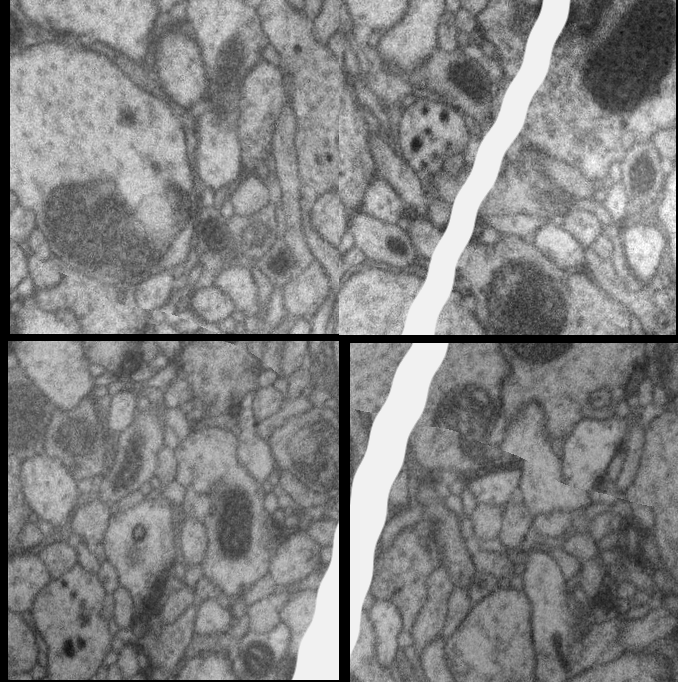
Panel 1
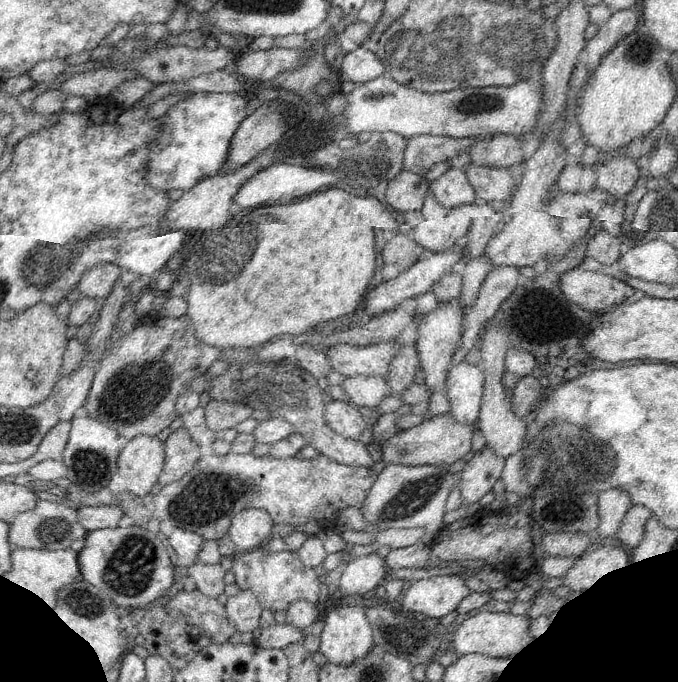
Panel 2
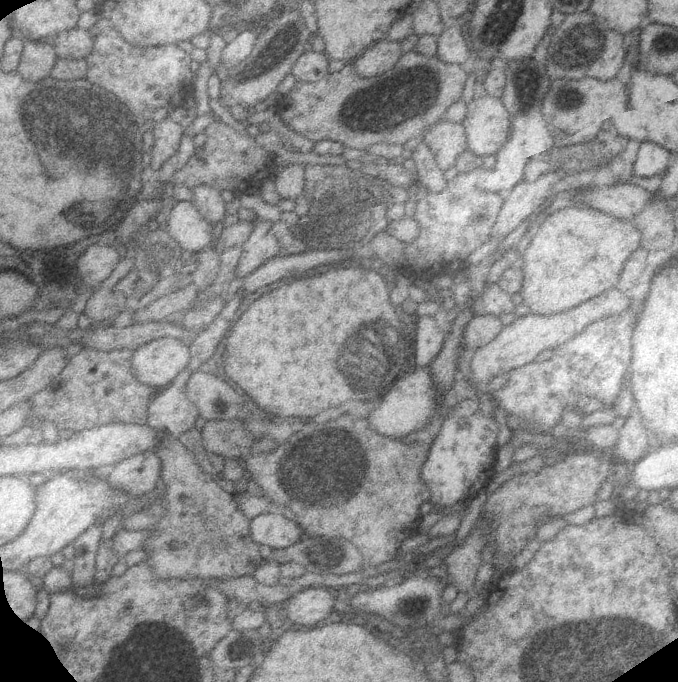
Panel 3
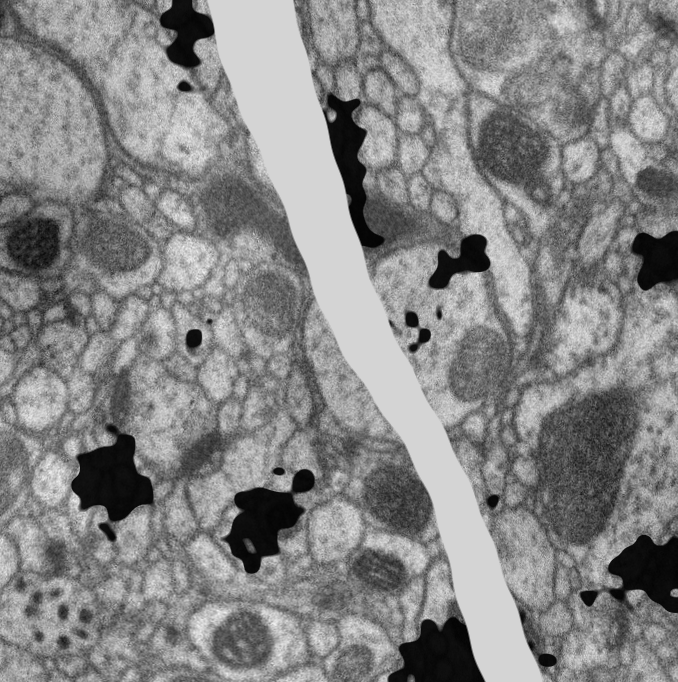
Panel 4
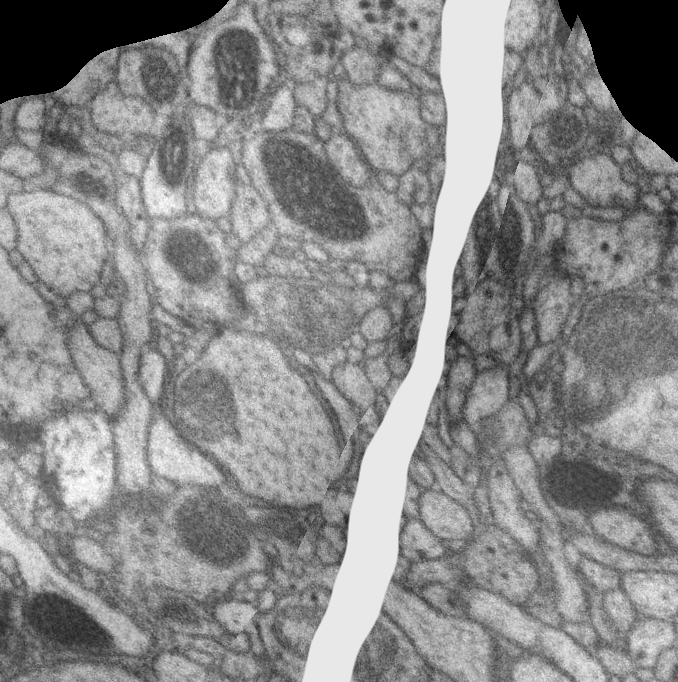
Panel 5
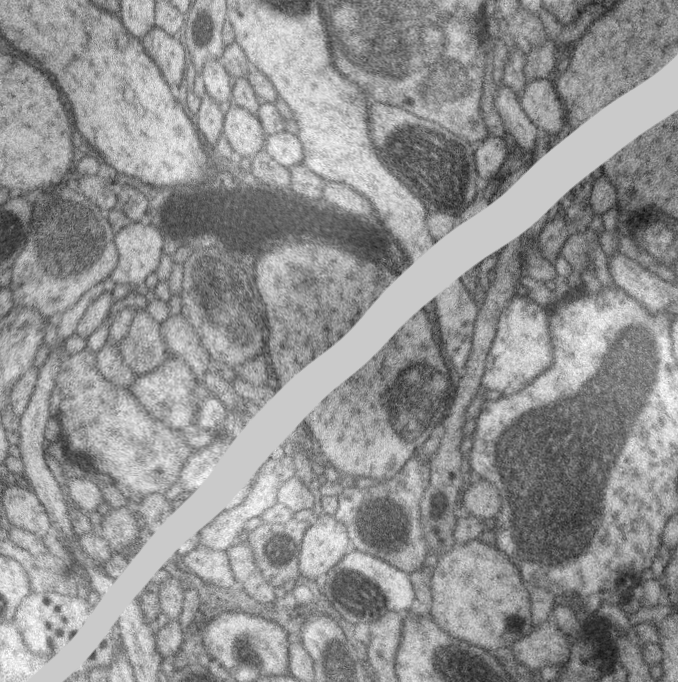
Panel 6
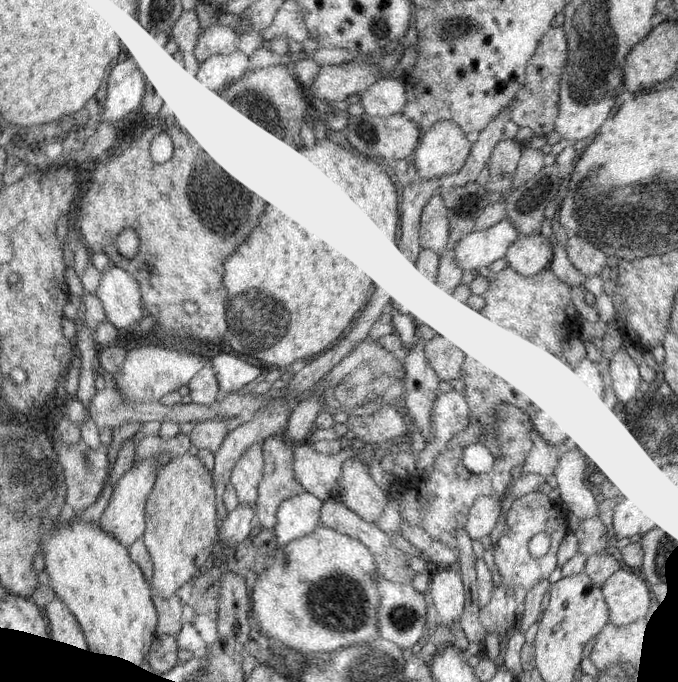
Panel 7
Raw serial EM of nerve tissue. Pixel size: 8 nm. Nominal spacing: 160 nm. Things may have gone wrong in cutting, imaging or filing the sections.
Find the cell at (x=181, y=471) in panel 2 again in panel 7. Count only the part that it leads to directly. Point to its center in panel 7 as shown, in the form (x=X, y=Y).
(x=356, y=492)

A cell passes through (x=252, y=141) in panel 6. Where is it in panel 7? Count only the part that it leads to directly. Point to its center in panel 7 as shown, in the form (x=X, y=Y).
(x=442, y=152)

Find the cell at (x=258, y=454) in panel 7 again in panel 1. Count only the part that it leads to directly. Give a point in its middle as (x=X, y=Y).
(x=431, y=621)

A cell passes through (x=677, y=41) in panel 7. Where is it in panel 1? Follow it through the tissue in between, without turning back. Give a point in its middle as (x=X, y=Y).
(x=181, y=72)

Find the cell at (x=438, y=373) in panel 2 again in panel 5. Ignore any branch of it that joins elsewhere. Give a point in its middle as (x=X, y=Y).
(x=461, y=373)

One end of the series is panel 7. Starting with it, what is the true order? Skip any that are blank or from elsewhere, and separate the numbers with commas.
7, 1, 3, 5, 2, 4, 6

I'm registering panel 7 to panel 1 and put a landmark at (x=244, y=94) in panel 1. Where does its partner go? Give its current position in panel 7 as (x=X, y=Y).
(x=570, y=61)

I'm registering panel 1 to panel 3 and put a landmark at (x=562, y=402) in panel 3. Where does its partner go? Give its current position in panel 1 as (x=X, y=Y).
(x=613, y=573)

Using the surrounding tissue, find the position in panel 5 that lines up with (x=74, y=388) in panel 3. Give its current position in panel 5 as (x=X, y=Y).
(x=521, y=561)

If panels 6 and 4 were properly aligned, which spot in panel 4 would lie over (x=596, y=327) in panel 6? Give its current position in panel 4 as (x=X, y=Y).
(x=646, y=300)

